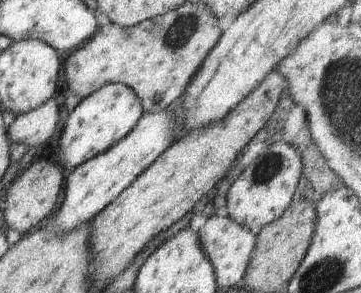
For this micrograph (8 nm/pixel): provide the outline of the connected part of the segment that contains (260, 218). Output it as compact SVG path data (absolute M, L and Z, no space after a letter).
M284 141L275 142L267 146L263 153L244 168L241 175L233 182L222 213L229 219L233 219L237 225L243 225L253 235L257 235L260 229L277 221L285 213L291 204L302 173L303 161L299 151Z

